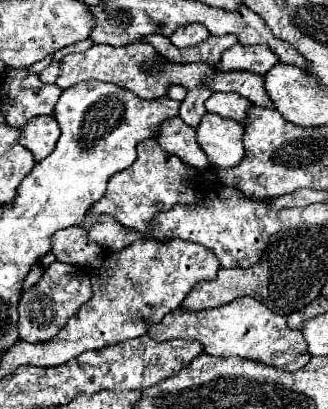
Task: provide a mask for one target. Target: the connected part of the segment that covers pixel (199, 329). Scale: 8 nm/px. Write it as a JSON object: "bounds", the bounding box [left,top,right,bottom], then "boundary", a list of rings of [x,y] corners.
{"bounds":[148,298,310,372],"boundary":[[[238,298],[218,308],[208,308],[200,312],[182,312],[174,310],[162,318],[160,324],[148,328],[148,336],[166,342],[174,338],[182,340],[196,340],[204,346],[206,354],[216,358],[230,358],[238,356],[242,360],[256,360],[284,372],[296,372],[304,368],[310,360],[310,352],[306,348],[306,340],[300,330],[292,330],[286,324],[286,318],[274,314],[256,298]]]}

